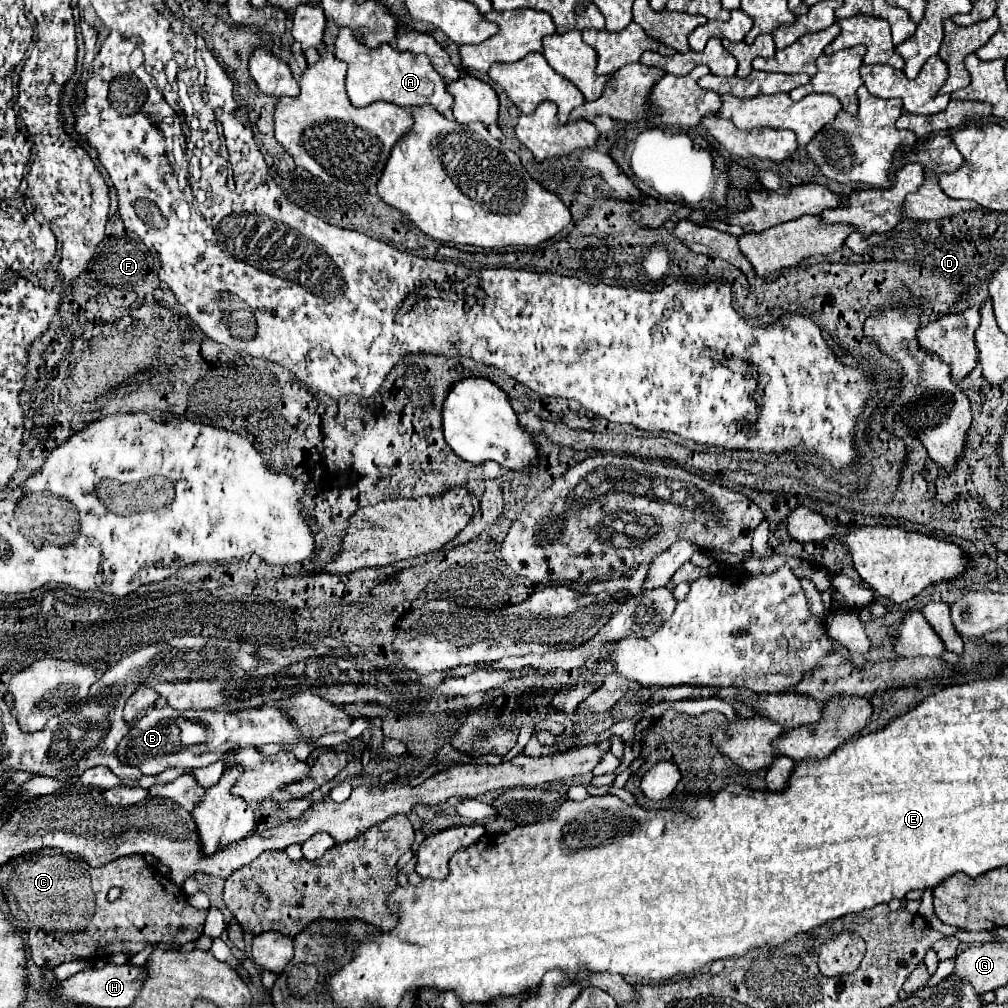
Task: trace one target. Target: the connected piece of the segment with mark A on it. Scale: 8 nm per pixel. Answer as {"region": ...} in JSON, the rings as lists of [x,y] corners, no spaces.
{"region":[[[339,28],[335,40],[335,56],[349,66],[347,94],[353,106],[367,106],[375,100],[385,100],[403,108],[429,104],[441,114],[453,106],[453,96],[445,90],[445,80],[435,72],[425,54],[413,56],[411,52],[399,52],[391,44],[381,44],[381,48],[367,48],[351,28]]]}

